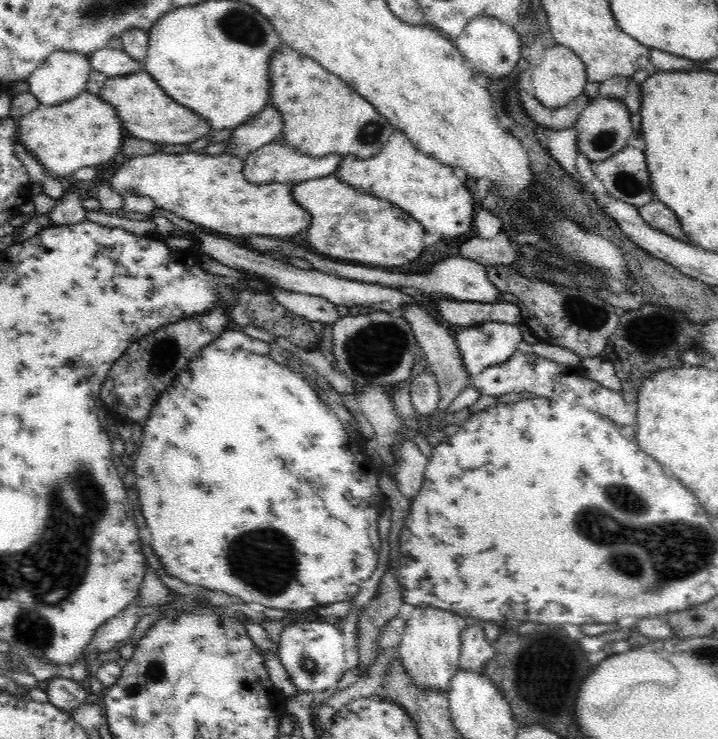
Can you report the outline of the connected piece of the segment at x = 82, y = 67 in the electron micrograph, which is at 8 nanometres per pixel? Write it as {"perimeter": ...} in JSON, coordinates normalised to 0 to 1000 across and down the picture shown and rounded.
{"perimeter":[[[84,68],[72,70],[36,111],[56,141],[72,143],[118,124],[127,97],[125,76]]]}

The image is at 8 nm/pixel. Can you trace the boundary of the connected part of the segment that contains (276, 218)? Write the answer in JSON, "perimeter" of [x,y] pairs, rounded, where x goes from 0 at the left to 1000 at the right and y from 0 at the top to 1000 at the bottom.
{"perimeter":[[[238,203],[235,206],[220,206],[203,211],[189,211],[167,227],[150,230],[149,241],[159,260],[174,264],[206,265],[214,271],[220,281],[237,284],[270,303],[281,303],[287,309],[323,317],[323,319],[407,319],[415,317],[421,309],[432,306],[430,287],[426,287],[412,272],[407,269],[407,254],[412,246],[382,246],[382,249],[351,249],[341,242],[338,227],[341,215],[322,208],[291,210],[281,207],[255,206]]]}

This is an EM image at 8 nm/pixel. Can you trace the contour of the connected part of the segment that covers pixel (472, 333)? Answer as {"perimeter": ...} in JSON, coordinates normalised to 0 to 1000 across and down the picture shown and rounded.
{"perimeter":[[[675,436],[669,441],[642,445],[634,457],[649,501],[662,510],[681,495],[708,487],[721,475],[721,465],[728,463],[724,438],[701,436]]]}

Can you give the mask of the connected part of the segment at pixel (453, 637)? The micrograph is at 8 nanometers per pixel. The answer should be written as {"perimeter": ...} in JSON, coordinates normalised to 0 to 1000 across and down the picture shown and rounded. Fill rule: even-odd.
{"perimeter":[[[579,821],[567,836],[556,874],[556,894],[561,899],[568,916],[574,916],[585,934],[624,935],[631,916],[639,909],[639,888],[643,871],[643,855],[649,850],[646,835],[603,821]]]}

